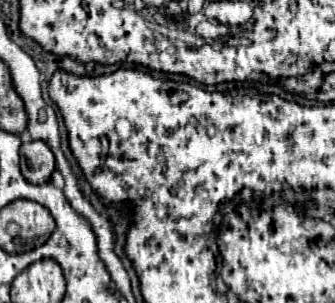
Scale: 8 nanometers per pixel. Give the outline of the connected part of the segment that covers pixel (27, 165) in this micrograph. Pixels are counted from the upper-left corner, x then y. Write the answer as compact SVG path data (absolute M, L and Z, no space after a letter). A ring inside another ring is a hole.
M30 140L20 148L20 170L32 184L44 184L56 170L54 154L42 140Z

